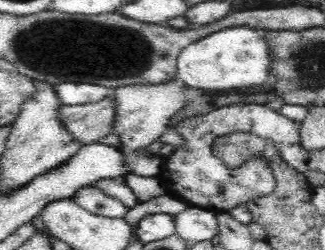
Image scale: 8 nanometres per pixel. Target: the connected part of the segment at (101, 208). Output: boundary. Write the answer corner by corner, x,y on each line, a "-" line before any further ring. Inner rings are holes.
95,185
79,188
72,197
81,208
93,215
110,219
124,218
128,208
110,194
105,194

